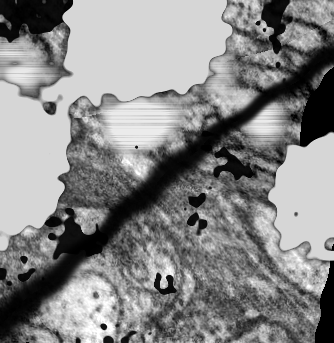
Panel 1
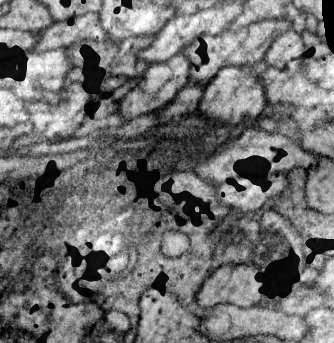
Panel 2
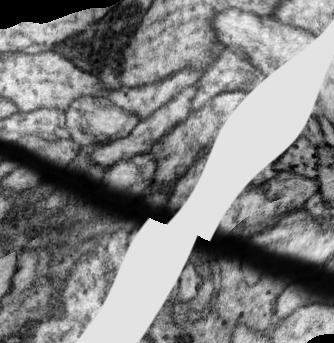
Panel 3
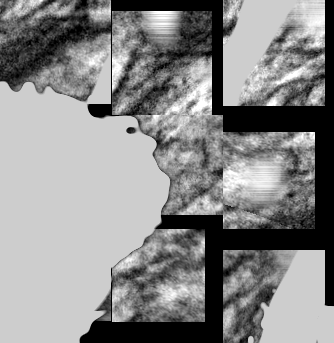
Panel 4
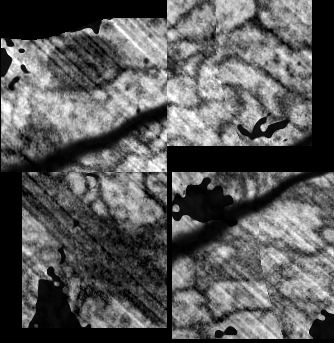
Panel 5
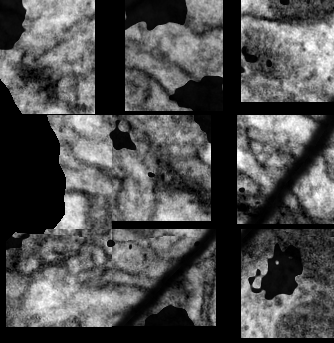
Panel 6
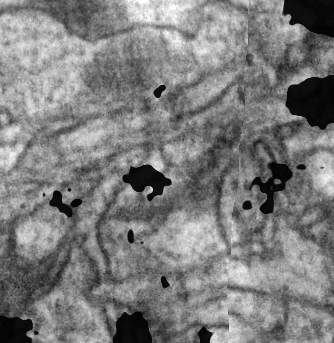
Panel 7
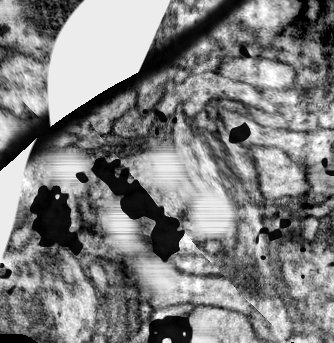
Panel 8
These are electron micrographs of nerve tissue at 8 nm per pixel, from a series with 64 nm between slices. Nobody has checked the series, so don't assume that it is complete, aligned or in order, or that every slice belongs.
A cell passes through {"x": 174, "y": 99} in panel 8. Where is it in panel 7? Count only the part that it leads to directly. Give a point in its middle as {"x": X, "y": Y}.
{"x": 265, "y": 113}

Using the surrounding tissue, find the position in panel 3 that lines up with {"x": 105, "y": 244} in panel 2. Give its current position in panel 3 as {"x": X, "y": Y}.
{"x": 188, "y": 283}

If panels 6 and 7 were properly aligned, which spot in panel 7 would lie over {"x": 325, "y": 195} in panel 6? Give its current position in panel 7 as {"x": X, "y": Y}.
{"x": 38, "y": 228}

